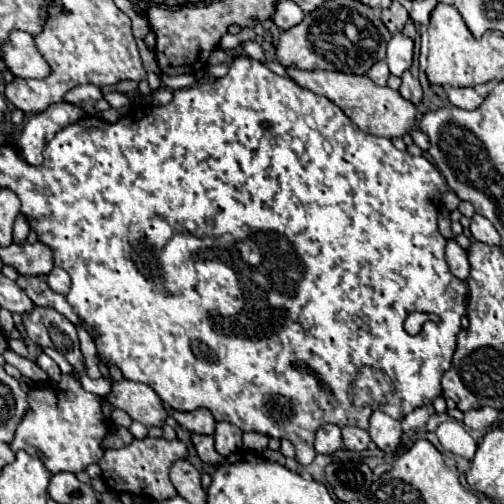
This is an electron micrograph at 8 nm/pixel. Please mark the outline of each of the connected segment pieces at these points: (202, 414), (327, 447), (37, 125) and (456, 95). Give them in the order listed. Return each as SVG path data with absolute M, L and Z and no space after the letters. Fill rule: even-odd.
M198 408L194 412L176 412L176 410L170 410L170 416L174 416L178 420L178 424L190 432L196 432L196 434L214 434L214 426L216 426L216 420L212 416L210 410L206 408Z
M322 424L316 432L314 448L318 454L334 454L338 448L342 448L342 434L336 424Z
M58 102L48 106L44 112L34 114L26 124L18 140L18 150L24 156L24 160L32 166L40 166L44 162L42 150L52 140L56 132L66 128L68 124L78 122L84 118L86 112L80 106Z
M448 88L448 98L456 108L462 110L476 110L484 100L474 92L474 88Z

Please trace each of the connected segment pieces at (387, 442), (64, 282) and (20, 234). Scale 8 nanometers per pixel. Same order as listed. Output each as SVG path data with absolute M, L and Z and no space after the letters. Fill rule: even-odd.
M376 410L370 418L370 438L372 442L386 454L394 454L398 444L400 444L400 436L402 436L402 428L400 422L390 418L388 414Z
M54 268L48 276L46 276L46 282L48 286L54 290L54 292L60 292L60 294L66 294L70 290L70 276L68 272L64 272L62 268Z
M18 214L16 222L14 222L14 242L24 242L28 232L30 232L28 220L24 220L24 214Z

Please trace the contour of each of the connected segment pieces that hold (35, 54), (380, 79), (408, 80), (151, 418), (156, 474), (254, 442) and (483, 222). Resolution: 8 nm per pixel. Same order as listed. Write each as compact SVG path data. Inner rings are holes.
M14 30L2 46L2 60L8 70L20 78L46 78L52 72L36 48L34 36L22 30Z
M384 60L376 62L376 64L368 70L368 74L366 74L366 76L368 76L374 84L378 84L378 86L386 86L386 80L388 80L388 76L390 76L386 62L384 62Z
M406 70L402 74L402 86L398 90L406 100L410 100L412 104L420 104L422 100L422 88L420 88L420 82L416 78L412 78L412 74Z
M114 382L108 394L108 402L110 408L124 410L132 420L144 424L146 428L164 426L168 418L168 412L160 396L150 386L140 382Z
M146 438L146 440L132 440L128 446L122 446L118 450L106 450L98 466L102 468L104 482L112 490L132 492L136 496L144 496L160 502L178 494L168 478L168 472L176 460L182 460L186 456L188 456L188 448L180 440L168 442L164 438Z
M256 432L244 434L244 448L254 450L254 452L264 452L268 448L268 436L256 434Z
M474 214L470 220L470 232L472 238L484 244L500 244L500 234L492 226L492 222L480 214Z

